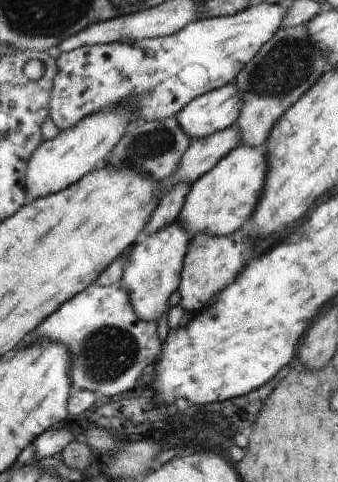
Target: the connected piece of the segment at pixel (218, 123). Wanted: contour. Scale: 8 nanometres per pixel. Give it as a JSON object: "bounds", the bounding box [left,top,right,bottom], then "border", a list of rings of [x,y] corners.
{"bounds":[176,82,242,140],"border":[[[232,82],[196,97],[176,116],[191,140],[206,139],[232,126],[240,115],[242,103],[242,94]]]}

